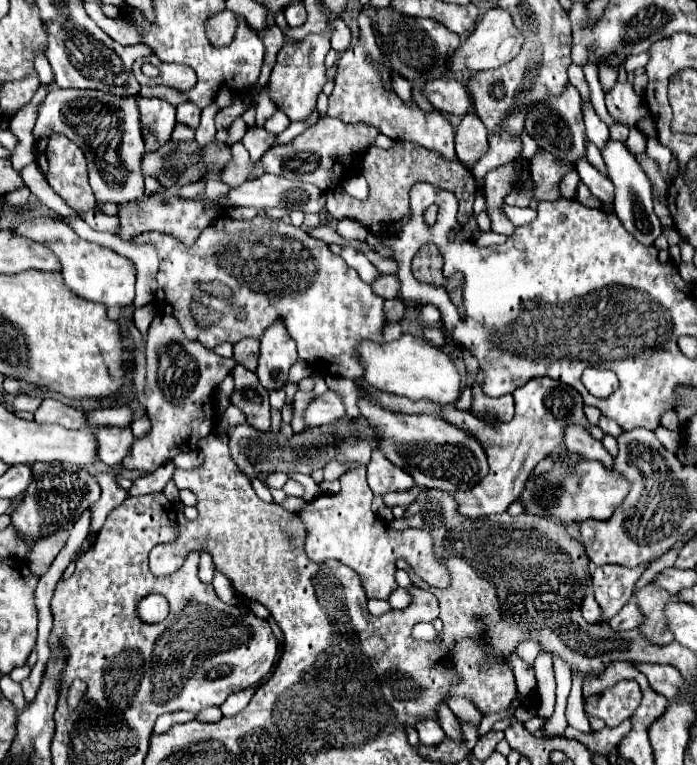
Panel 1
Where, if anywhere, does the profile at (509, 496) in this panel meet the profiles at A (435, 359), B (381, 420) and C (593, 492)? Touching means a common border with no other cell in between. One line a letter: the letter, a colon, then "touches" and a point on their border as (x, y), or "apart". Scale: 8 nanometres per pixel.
A: touches (446, 403)
B: touches (487, 464)
C: touches (525, 486)

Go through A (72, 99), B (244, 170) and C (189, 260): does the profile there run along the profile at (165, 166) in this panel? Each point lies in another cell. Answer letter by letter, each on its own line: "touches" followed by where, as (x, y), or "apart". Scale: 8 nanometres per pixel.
A: touches (141, 165)
B: touches (228, 162)
C: apart

